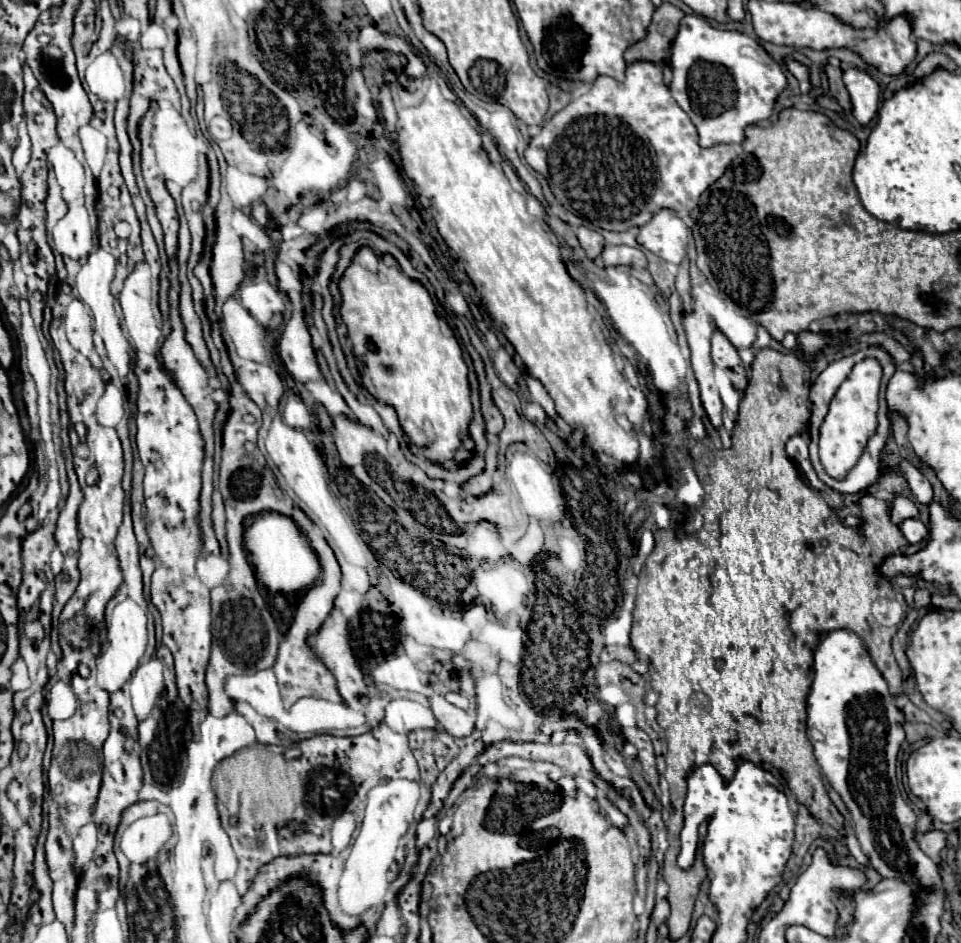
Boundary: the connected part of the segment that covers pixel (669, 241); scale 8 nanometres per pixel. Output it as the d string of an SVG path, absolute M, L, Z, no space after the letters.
M661 209L647 225L639 227L637 243L653 255L679 265L685 257L687 235L689 229L677 215L669 209Z

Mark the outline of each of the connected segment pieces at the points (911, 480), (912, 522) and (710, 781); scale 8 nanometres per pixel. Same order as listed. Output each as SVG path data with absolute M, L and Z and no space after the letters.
M903 461L903 463L901 463L901 469L903 469L905 481L907 481L907 485L909 485L909 489L911 489L913 497L915 497L915 501L929 505L931 499L933 499L931 483L923 477L923 473L921 473L917 467L911 465L909 461Z
M917 517L905 519L899 529L901 529L903 537L905 537L909 543L919 543L919 541L923 541L925 535L927 535L927 525L925 525L921 519L917 519Z
M743 761L739 765L729 785L723 783L723 777L711 765L697 767L687 783L689 791L683 805L685 823L703 823L707 817L711 817L702 843L704 864L713 875L709 899L719 911L743 911L743 917L749 917L749 913L753 913L763 903L767 893L781 881L785 863L791 855L795 817L787 805L787 797L783 795L783 791L777 789L777 779L769 771L753 765L751 761Z

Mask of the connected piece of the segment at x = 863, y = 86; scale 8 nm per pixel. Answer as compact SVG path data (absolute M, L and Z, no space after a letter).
M847 69L843 71L843 81L851 97L851 113L861 123L867 125L879 107L879 85L873 77L869 77L865 71L859 69Z

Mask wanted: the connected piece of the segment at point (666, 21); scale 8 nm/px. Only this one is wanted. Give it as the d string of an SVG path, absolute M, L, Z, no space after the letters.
M663 3L659 9L655 9L643 41L637 41L627 49L627 61L633 63L637 59L645 59L661 63L663 59L669 59L669 47L677 35L683 15L685 13L671 3Z

